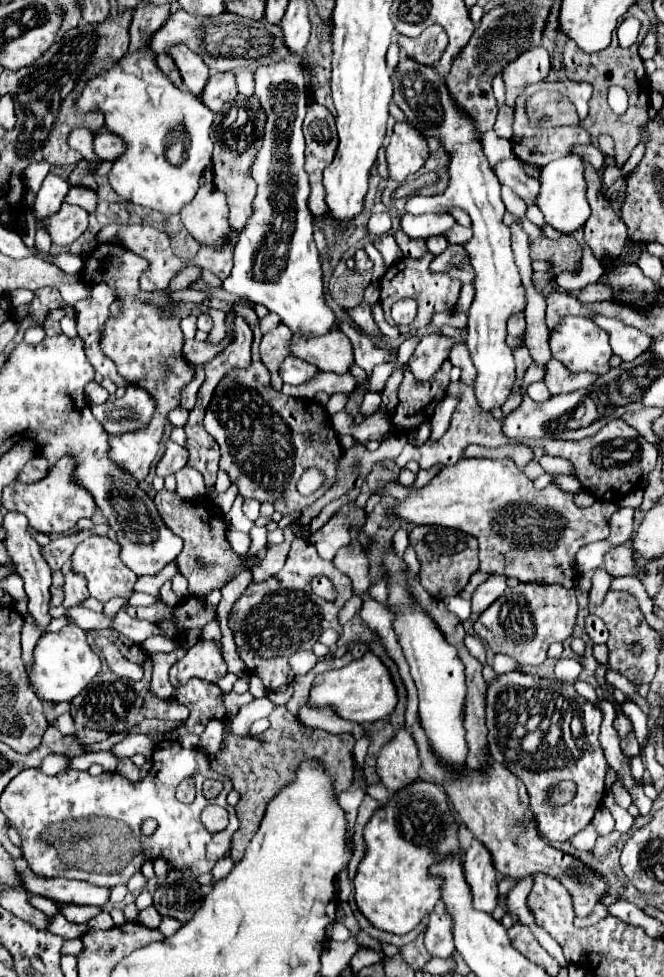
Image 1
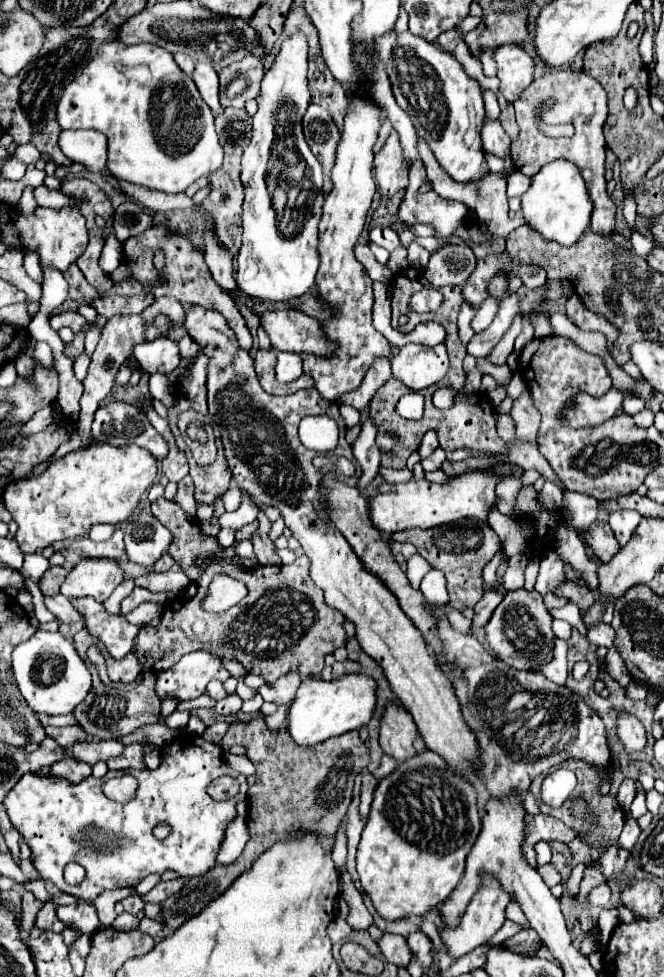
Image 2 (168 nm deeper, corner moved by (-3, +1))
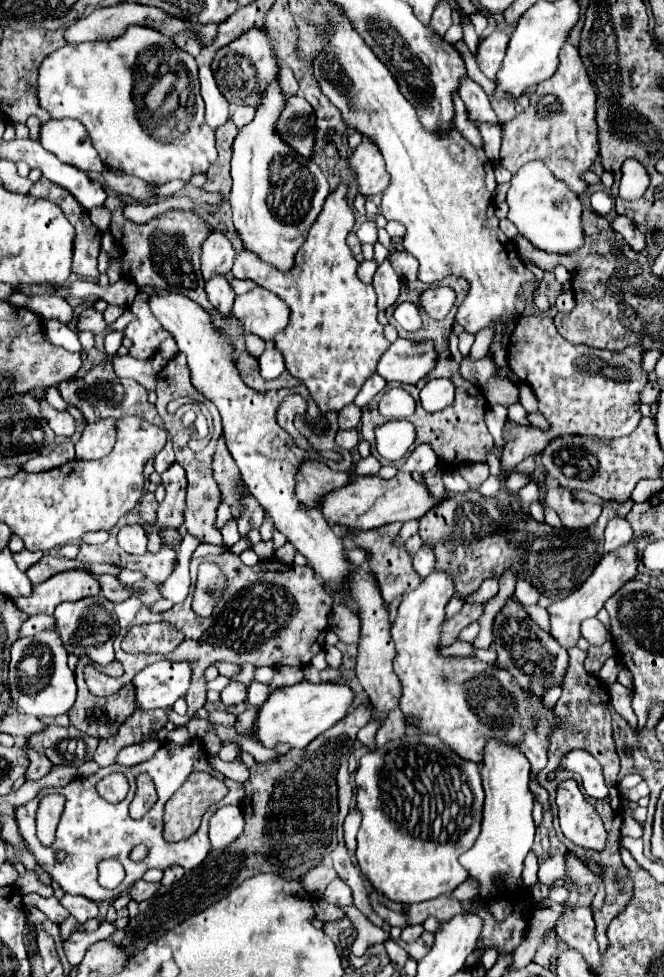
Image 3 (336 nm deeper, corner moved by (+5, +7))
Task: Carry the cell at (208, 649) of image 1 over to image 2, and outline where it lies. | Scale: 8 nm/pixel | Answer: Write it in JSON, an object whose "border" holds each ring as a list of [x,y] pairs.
{"border":[[[189,652],[169,670],[157,674],[155,692],[159,700],[173,698],[177,702],[195,700],[205,692],[209,680],[225,682],[229,672],[221,664],[221,660],[213,658],[209,652]]]}

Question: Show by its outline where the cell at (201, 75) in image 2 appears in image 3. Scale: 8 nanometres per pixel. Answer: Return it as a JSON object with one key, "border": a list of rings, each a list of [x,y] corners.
{"border":[[[199,66],[199,84],[201,96],[205,100],[205,120],[211,128],[219,128],[229,118],[229,104],[219,92],[209,66]]]}

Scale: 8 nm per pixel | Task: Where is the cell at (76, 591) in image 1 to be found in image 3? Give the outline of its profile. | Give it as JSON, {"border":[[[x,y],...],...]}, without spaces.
{"border":[[[89,596],[79,602],[65,602],[55,608],[55,624],[59,630],[59,636],[63,640],[63,646],[71,654],[87,654],[91,662],[97,662],[101,666],[109,664],[113,654],[113,638],[117,630],[117,616],[113,610],[113,602],[109,602],[105,596]]]}

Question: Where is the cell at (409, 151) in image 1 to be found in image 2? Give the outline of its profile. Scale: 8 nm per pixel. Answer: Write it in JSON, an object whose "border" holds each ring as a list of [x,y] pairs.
{"border":[[[391,132],[385,146],[375,154],[373,160],[375,180],[379,192],[385,196],[393,196],[407,186],[407,170],[401,162],[401,146],[397,142],[397,132]]]}

